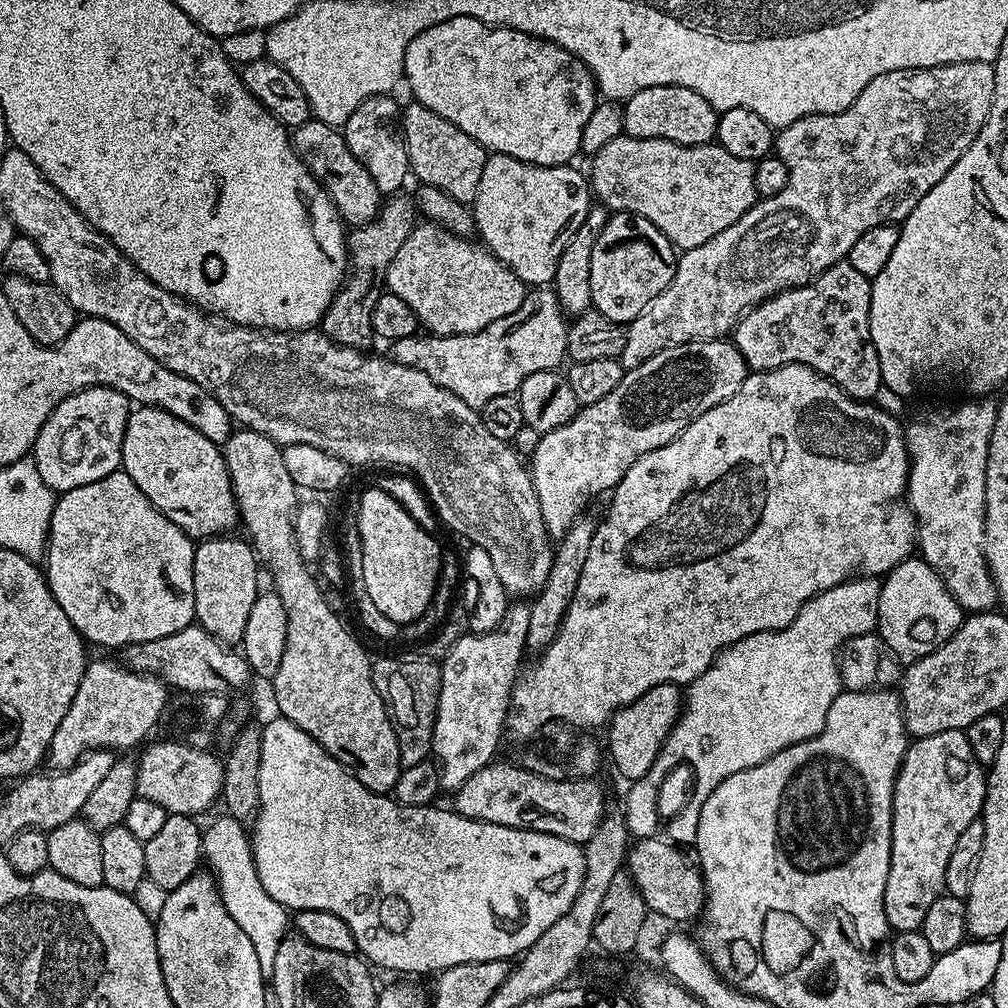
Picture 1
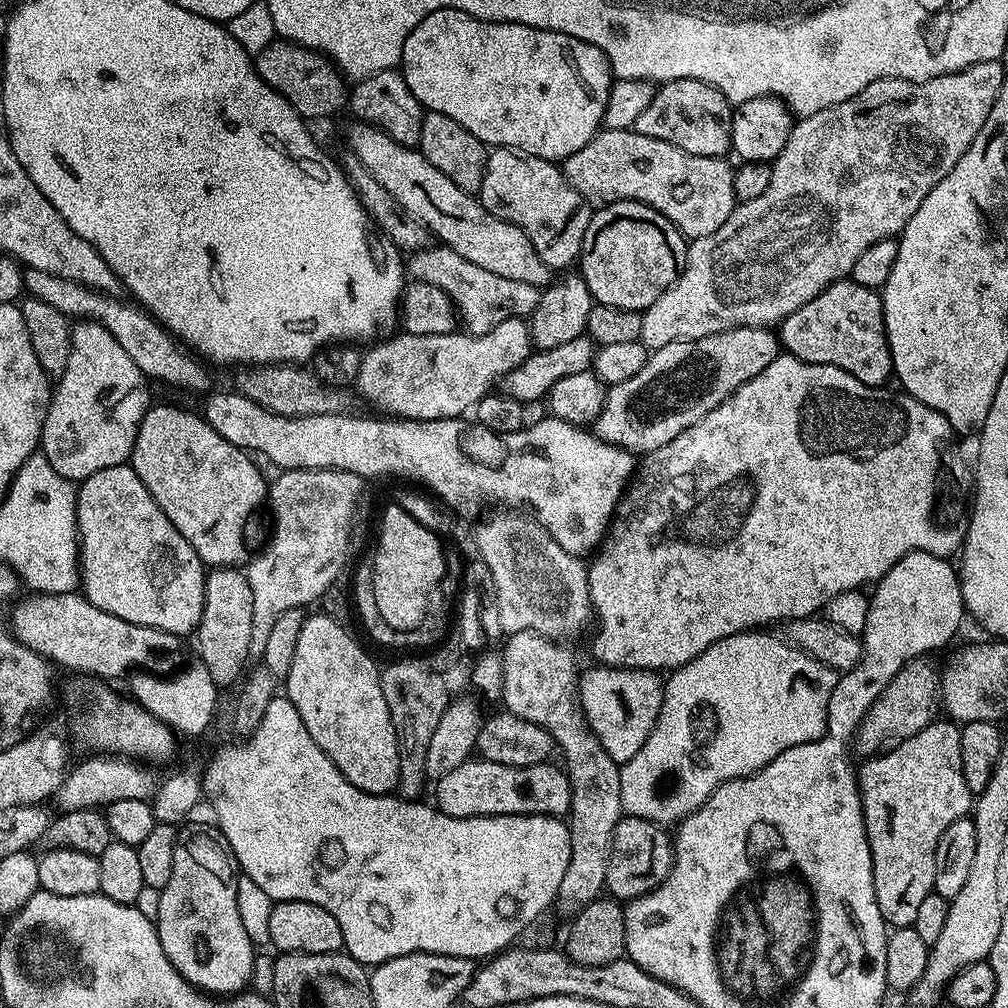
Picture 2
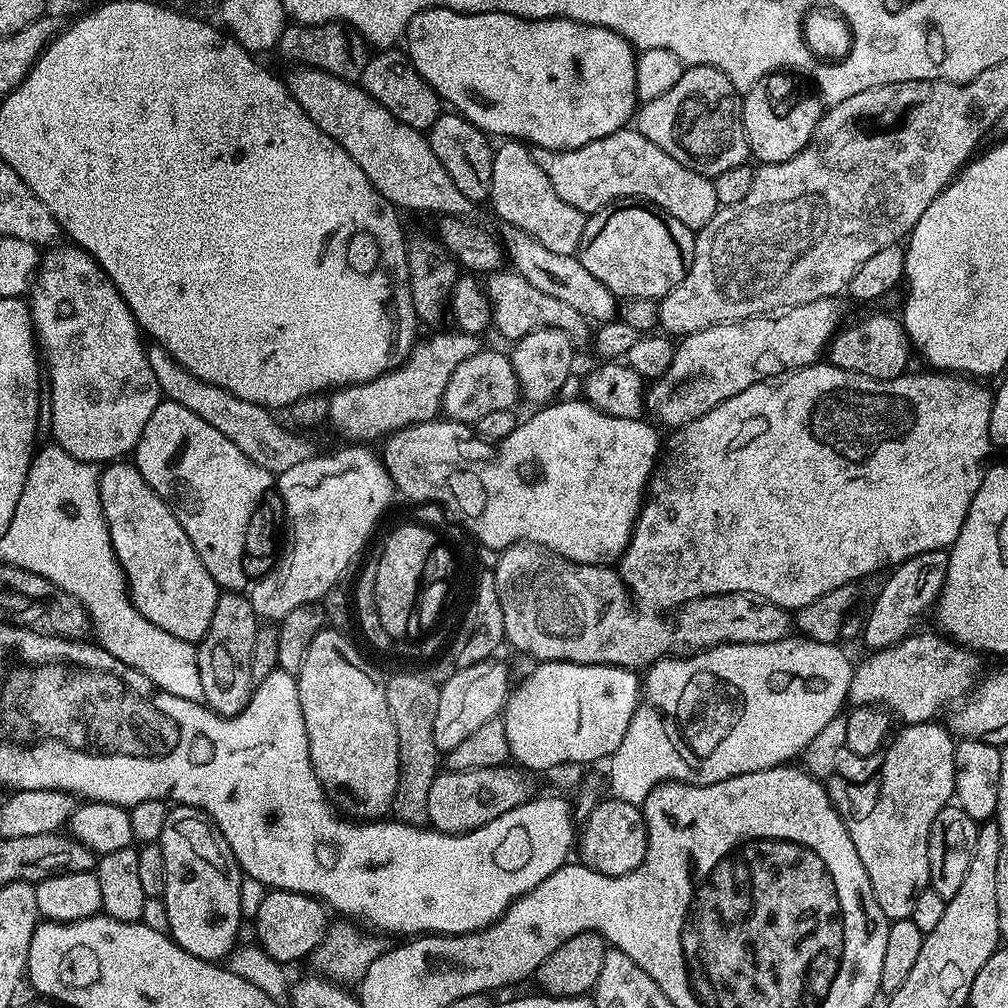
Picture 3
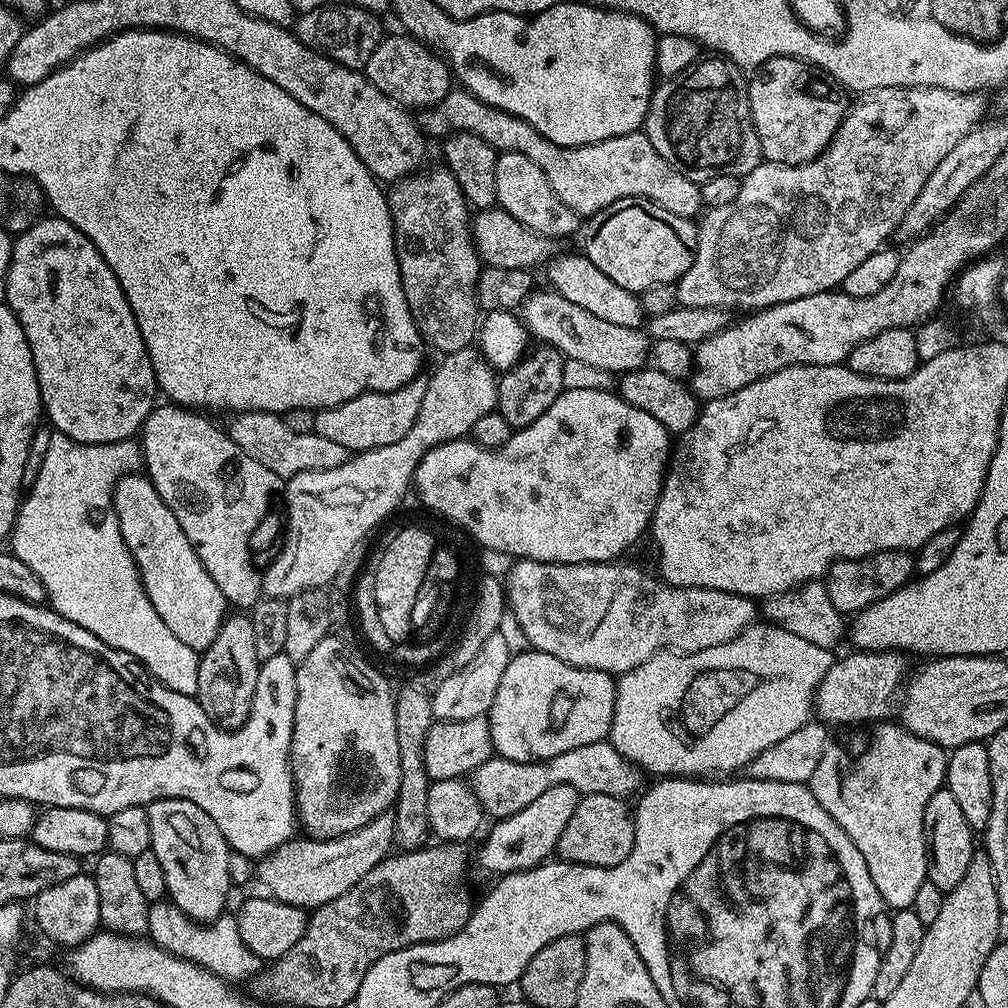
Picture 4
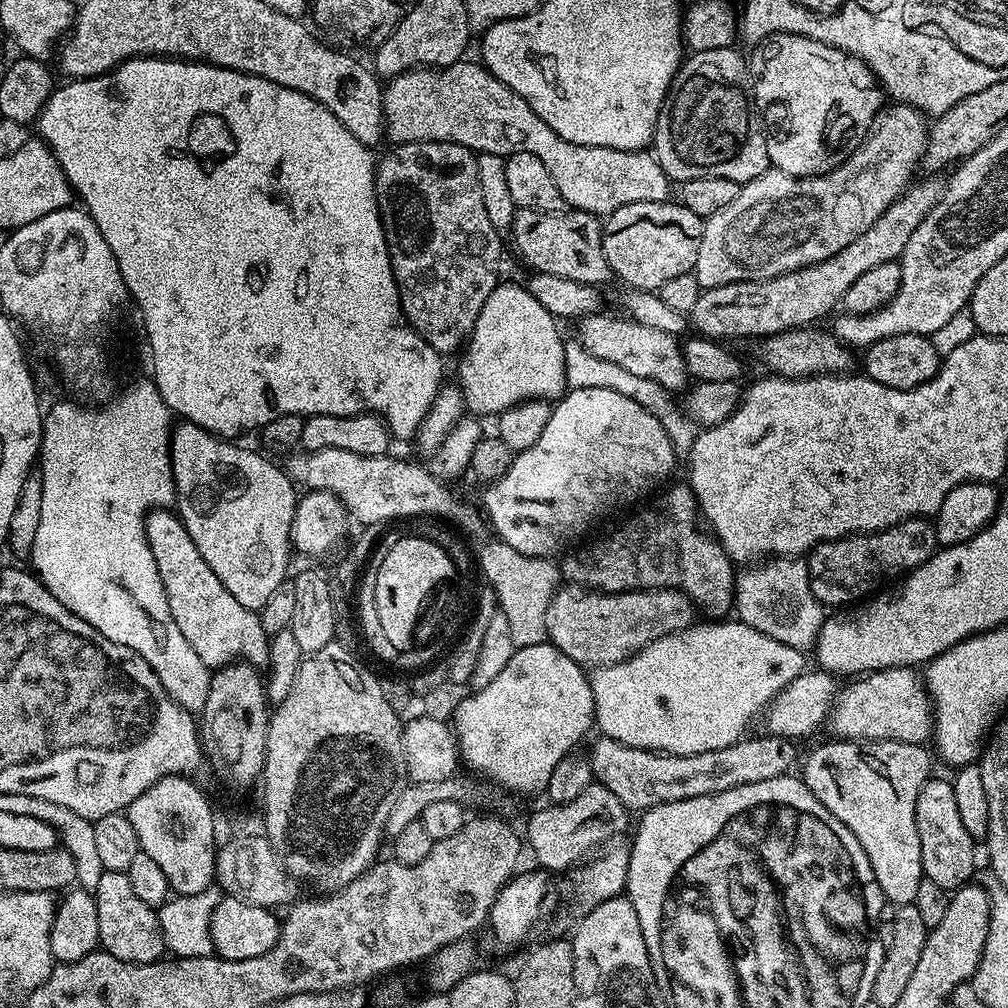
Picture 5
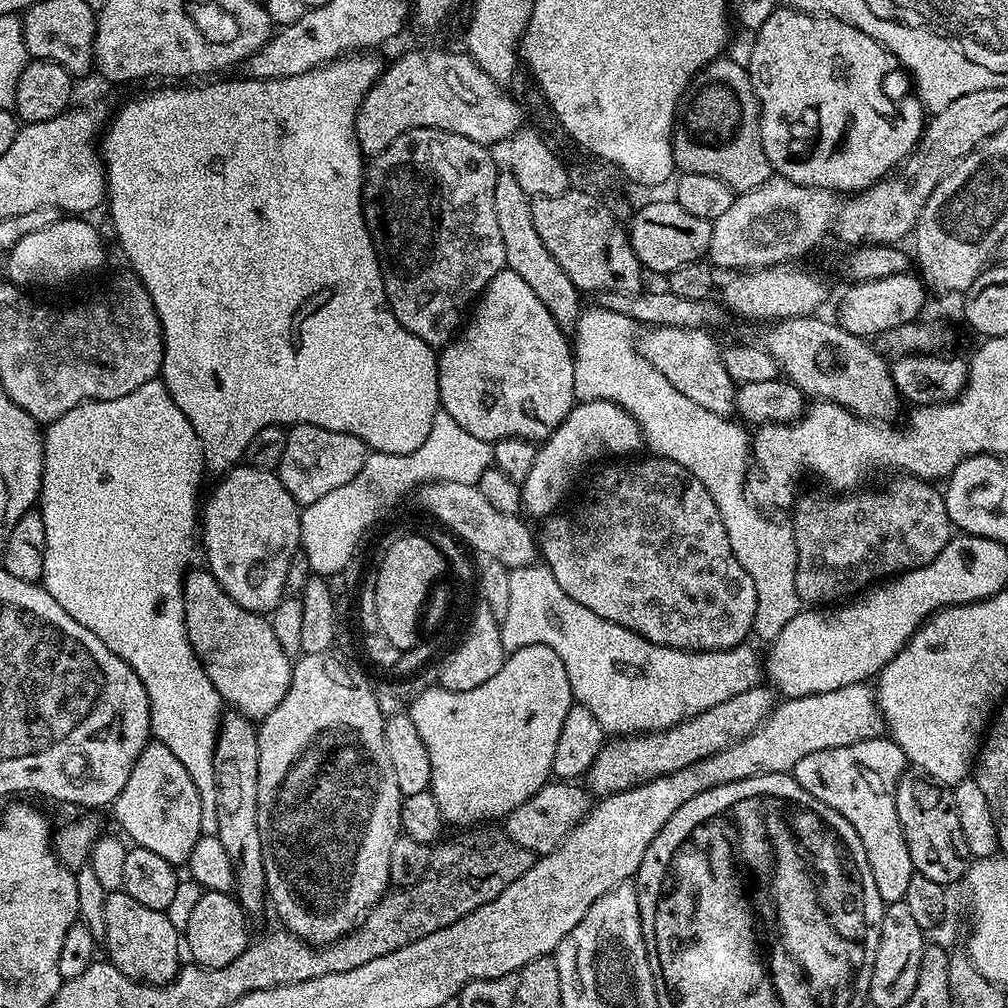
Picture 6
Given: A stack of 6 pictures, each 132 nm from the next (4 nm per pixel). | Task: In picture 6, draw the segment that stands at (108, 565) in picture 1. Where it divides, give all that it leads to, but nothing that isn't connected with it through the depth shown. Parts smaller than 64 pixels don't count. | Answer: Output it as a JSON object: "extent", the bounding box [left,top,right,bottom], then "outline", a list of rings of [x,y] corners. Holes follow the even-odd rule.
{"extent":[184,570,293,722],"outline":[[[192,570],[184,577],[184,621],[190,646],[221,701],[256,722],[269,716],[288,693],[293,665],[271,623],[261,613],[238,606],[207,570]]]}

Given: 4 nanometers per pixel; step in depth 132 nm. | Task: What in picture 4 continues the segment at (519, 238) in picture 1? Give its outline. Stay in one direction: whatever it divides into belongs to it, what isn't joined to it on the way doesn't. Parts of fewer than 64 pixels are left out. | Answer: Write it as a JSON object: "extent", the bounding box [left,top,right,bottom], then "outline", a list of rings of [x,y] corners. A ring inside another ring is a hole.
{"extent":[494,152,582,238],"outline":[[[501,152],[496,157],[496,169],[494,170],[494,179],[498,185],[497,205],[504,209],[506,214],[518,218],[522,226],[534,230],[543,236],[561,238],[560,236],[572,236],[576,232],[576,227],[582,223],[580,213],[570,210],[558,194],[546,182],[546,174],[536,163],[530,162],[526,154],[517,152]]]}

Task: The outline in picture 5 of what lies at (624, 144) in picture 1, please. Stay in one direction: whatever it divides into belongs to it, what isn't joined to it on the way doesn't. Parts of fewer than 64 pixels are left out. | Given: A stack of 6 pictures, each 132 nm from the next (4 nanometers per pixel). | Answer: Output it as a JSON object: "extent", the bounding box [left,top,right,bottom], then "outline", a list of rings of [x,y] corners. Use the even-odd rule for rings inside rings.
{"extent":[382,58,670,218],"outline":[[[461,58],[441,68],[416,66],[400,76],[391,77],[382,92],[382,132],[386,140],[389,140],[389,145],[399,146],[415,140],[448,140],[477,154],[489,152],[506,158],[515,152],[529,152],[542,158],[542,166],[550,170],[550,178],[554,178],[554,186],[558,186],[558,194],[562,194],[569,209],[593,212],[601,218],[607,218],[614,210],[634,202],[669,199],[670,181],[668,175],[661,170],[655,155],[566,142],[566,138],[554,134],[554,130],[550,130],[550,126],[546,126],[546,122],[534,114],[532,107],[518,94],[514,94],[514,90],[507,88],[487,68],[476,64],[471,64],[468,58]]]}

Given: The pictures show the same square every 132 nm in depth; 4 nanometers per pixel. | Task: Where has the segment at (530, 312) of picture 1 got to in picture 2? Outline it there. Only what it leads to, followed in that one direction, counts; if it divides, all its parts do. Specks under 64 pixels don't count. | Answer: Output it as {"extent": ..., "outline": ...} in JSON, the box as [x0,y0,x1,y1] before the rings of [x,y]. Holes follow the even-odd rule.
{"extent":[354,316,534,420],"outline":[[[511,316],[506,322],[498,322],[498,326],[494,326],[494,330],[490,330],[486,334],[478,334],[473,336],[471,334],[465,334],[463,331],[457,330],[454,332],[447,332],[446,334],[410,334],[404,332],[396,336],[397,334],[389,335],[387,338],[381,339],[379,342],[373,343],[369,352],[365,351],[360,357],[360,369],[356,375],[354,381],[354,388],[360,391],[360,396],[364,400],[369,400],[376,408],[381,408],[381,413],[387,414],[392,418],[399,418],[402,420],[455,420],[463,417],[464,412],[467,410],[475,409],[475,406],[479,400],[488,395],[497,387],[498,382],[503,381],[504,376],[510,370],[517,368],[527,356],[532,355],[534,351],[534,345],[532,343],[532,335],[528,329],[527,319],[519,316]]]}

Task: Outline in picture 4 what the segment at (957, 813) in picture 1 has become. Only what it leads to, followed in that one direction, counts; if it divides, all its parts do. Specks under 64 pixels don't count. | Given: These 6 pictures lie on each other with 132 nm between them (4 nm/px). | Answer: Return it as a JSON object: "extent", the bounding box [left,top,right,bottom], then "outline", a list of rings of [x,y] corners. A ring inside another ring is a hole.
{"extent":[810,727,948,910],"outline":[[[895,727],[882,729],[880,737],[873,744],[866,745],[853,760],[848,757],[846,749],[839,748],[836,742],[829,743],[814,769],[810,787],[822,810],[826,810],[826,814],[850,834],[862,858],[866,858],[866,870],[870,870],[870,878],[874,878],[874,886],[878,886],[878,894],[882,894],[884,903],[889,909],[899,910],[911,908],[918,886],[928,879],[928,841],[924,834],[926,802],[934,798],[938,789],[945,787],[948,756],[945,749],[934,742]]]}

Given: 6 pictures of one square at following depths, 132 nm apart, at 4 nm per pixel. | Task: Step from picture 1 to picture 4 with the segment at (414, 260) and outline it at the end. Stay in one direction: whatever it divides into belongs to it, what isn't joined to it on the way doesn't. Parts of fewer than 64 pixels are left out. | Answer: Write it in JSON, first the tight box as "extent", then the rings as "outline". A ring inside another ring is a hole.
{"extent":[522,290,650,374],"outline":[[[550,290],[542,296],[534,296],[523,305],[522,318],[535,339],[537,336],[540,342],[558,349],[561,356],[586,362],[586,366],[594,366],[598,370],[613,374],[639,372],[645,367],[646,357],[650,352],[650,337],[647,331],[606,322],[582,310],[582,306],[566,302],[566,298],[557,296]]]}

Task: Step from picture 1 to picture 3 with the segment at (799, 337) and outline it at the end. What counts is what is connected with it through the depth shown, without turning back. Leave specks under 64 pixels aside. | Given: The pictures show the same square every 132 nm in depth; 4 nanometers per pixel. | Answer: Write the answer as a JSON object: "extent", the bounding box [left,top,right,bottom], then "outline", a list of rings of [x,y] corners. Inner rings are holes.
{"extent":[826,312,914,380],"outline":[[[872,312],[861,320],[845,323],[832,337],[826,349],[827,363],[854,374],[862,374],[875,380],[893,380],[909,371],[908,355],[914,349],[904,329],[903,319],[888,312]]]}

